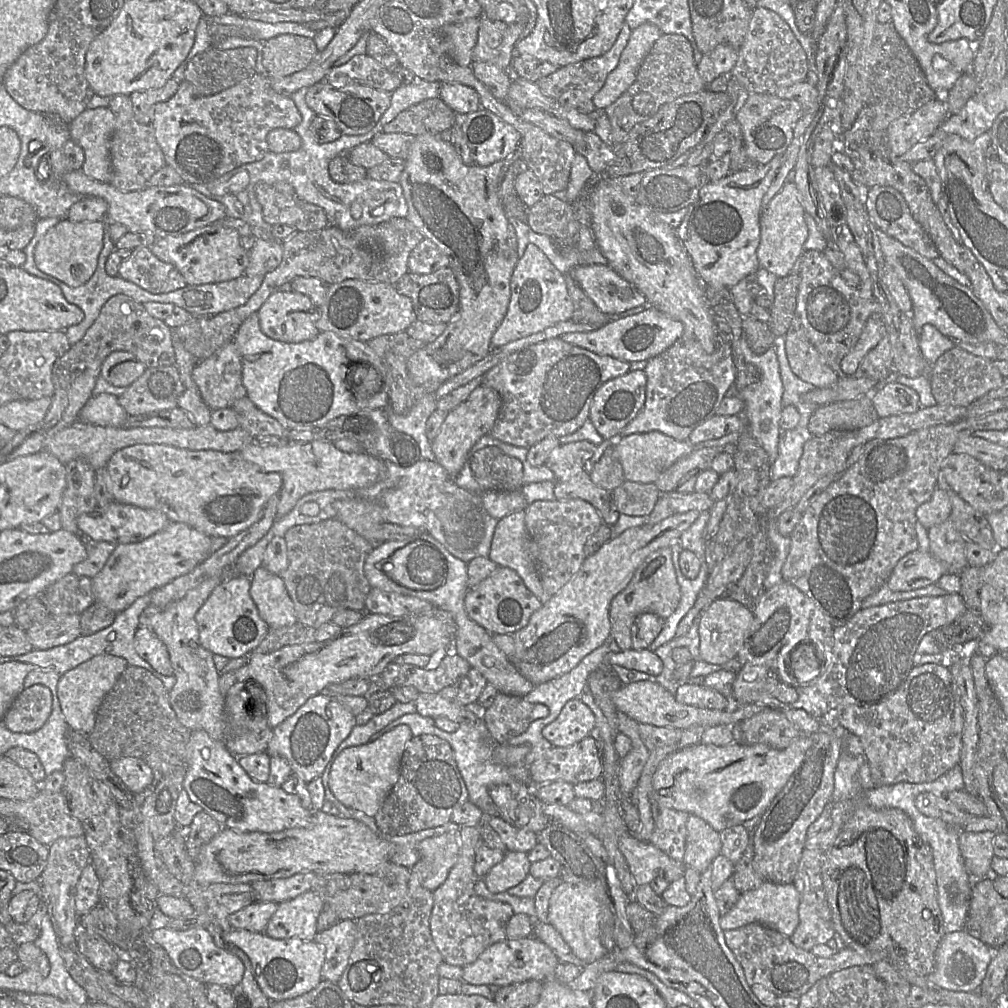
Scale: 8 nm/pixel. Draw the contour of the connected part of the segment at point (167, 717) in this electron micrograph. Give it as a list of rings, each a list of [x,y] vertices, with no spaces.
[[[127,665],[113,688],[102,700],[89,741],[93,748],[108,761],[123,757],[135,757],[143,760],[152,770],[153,782],[144,791],[135,795],[134,802],[134,835],[140,865],[147,878],[157,887],[159,895],[186,898],[186,887],[167,869],[161,855],[167,838],[179,827],[175,821],[175,810],[183,781],[189,768],[188,744],[191,730],[183,726],[169,702],[169,691],[164,684],[148,670]]]

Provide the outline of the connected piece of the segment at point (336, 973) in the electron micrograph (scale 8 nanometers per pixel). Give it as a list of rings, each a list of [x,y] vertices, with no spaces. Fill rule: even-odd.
[[[340,920],[331,928],[317,932],[314,941],[325,948],[321,977],[337,983],[344,973],[356,941],[357,925],[354,920]]]

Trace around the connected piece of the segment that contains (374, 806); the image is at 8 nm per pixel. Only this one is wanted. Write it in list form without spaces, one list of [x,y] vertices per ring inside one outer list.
[[[401,724],[373,742],[342,750],[329,774],[329,786],[334,796],[348,808],[374,817],[400,777],[401,758],[412,737],[410,727]]]

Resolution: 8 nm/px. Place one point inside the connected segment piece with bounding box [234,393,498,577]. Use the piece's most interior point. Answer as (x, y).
(423, 495)

